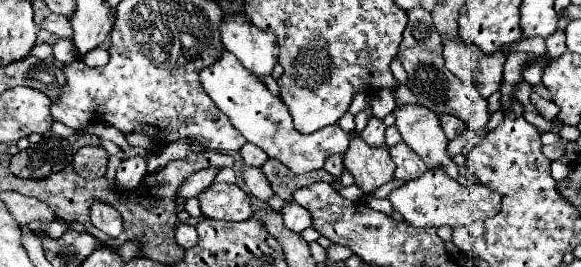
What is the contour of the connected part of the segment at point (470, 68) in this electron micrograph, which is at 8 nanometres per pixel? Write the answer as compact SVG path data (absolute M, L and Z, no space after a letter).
M455 37L455 41L443 41L443 57L447 69L459 79L473 83L483 97L499 91L505 55L483 55L483 51L475 49L475 45L467 45L467 41Z

